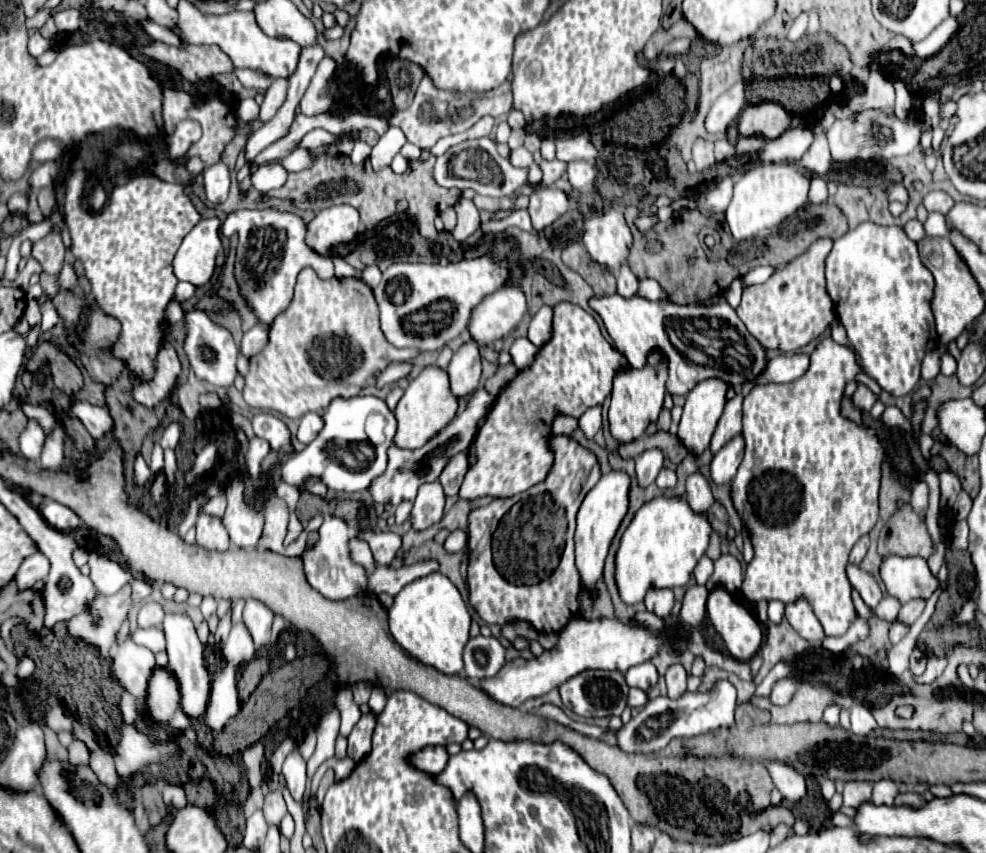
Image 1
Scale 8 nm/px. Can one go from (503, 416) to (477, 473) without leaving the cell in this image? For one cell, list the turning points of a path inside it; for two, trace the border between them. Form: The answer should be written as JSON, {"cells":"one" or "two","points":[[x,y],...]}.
{"cells":"one","points":[[506,446]]}

